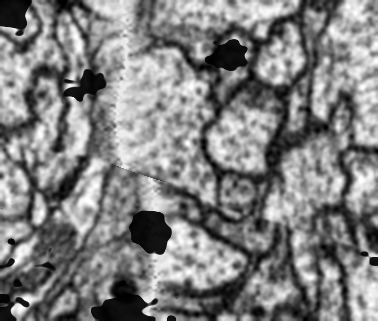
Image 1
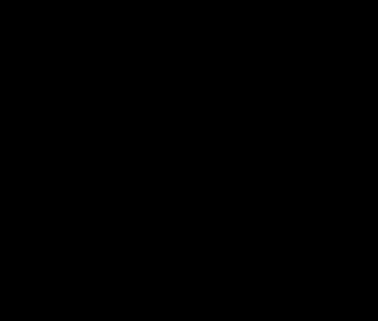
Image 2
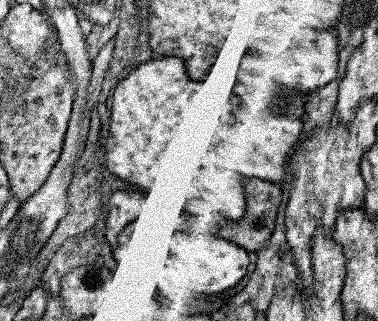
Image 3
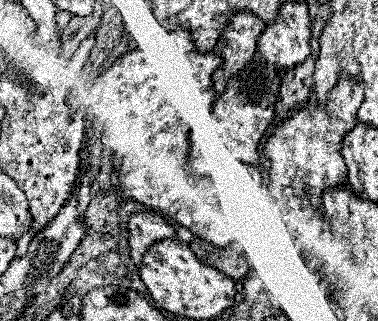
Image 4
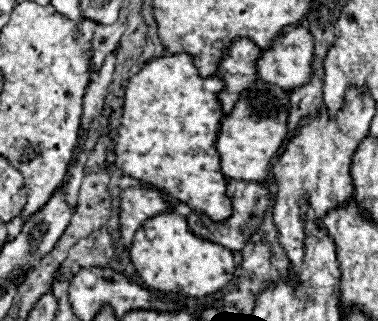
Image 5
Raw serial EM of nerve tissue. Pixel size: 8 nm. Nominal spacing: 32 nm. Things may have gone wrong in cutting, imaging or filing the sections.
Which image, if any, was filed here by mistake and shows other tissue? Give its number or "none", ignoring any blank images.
none

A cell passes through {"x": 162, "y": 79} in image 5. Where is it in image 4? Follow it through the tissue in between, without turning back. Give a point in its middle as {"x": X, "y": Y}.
{"x": 138, "y": 114}

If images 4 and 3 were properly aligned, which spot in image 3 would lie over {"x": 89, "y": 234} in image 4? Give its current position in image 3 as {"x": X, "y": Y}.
{"x": 67, "y": 214}

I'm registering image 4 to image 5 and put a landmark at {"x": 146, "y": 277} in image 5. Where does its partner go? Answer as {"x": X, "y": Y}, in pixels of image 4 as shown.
{"x": 155, "y": 298}

